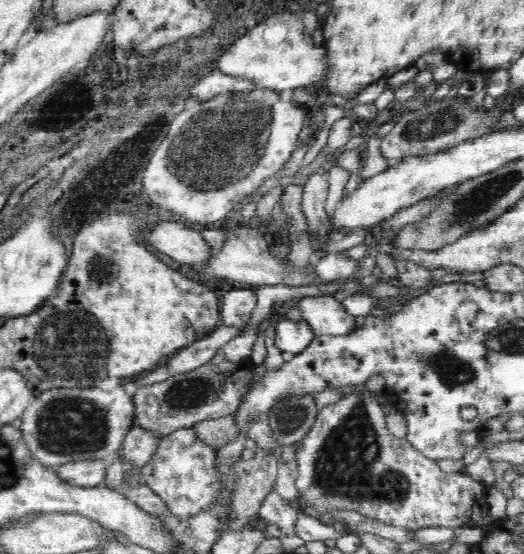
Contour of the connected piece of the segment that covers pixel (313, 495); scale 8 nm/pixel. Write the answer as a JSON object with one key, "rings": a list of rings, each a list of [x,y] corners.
{"rings":[[[363,389],[362,393],[345,395],[339,403],[318,411],[310,431],[295,451],[295,487],[298,495],[303,495],[302,507],[310,505],[324,518],[336,508],[354,510],[385,525],[410,530],[429,525],[455,530],[474,526],[484,529],[486,525],[482,521],[488,516],[486,496],[489,487],[468,473],[420,455],[406,440],[394,437],[387,428],[386,415],[376,397],[376,393]]]}

